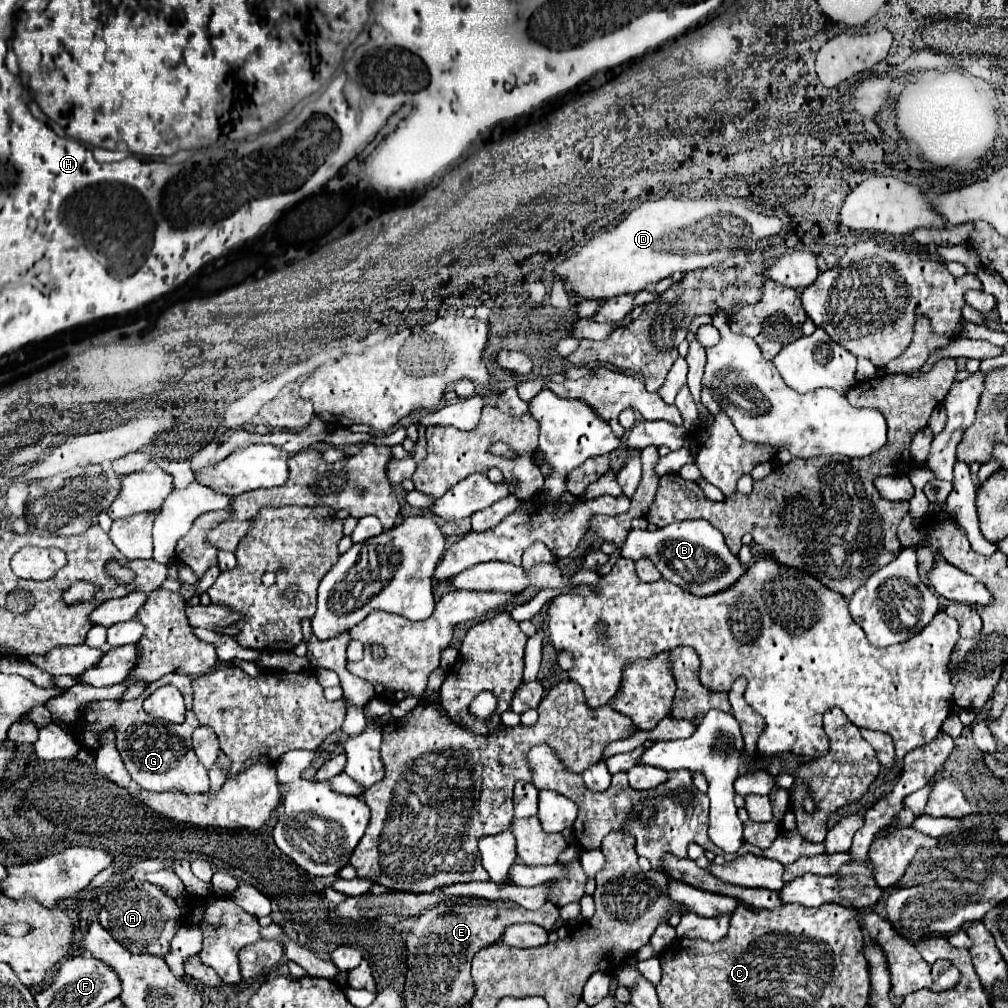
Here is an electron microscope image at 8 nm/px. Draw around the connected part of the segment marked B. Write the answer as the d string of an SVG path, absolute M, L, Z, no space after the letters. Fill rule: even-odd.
M680 521L680 523L672 523L656 531L632 529L624 545L620 547L620 557L630 559L630 561L650 559L666 581L698 597L724 591L726 587L730 587L744 575L742 563L726 547L722 533L706 521Z

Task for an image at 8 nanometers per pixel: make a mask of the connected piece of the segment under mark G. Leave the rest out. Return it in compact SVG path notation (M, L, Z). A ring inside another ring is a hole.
M170 673L164 675L162 679L150 683L146 687L146 691L132 701L124 701L124 703L116 703L116 701L94 701L90 703L76 729L74 729L74 737L78 737L78 741L82 743L82 747L88 747L92 751L98 749L98 733L114 727L116 729L116 747L122 755L122 761L130 773L130 777L146 791L182 791L182 793L208 793L210 789L210 781L206 775L204 765L198 761L198 757L194 755L192 749L192 733L198 727L198 719L192 711L192 687L190 687L190 677L182 675L182 673ZM162 685L176 685L182 693L182 697L186 699L186 721L180 725L168 723L168 721L160 721L150 717L144 709L142 709L142 701L152 695L158 687Z

